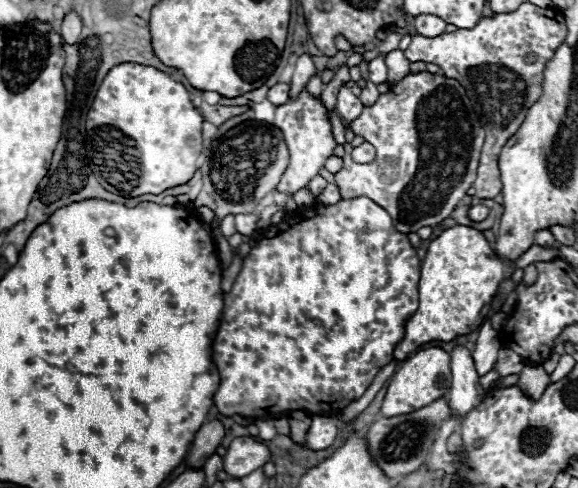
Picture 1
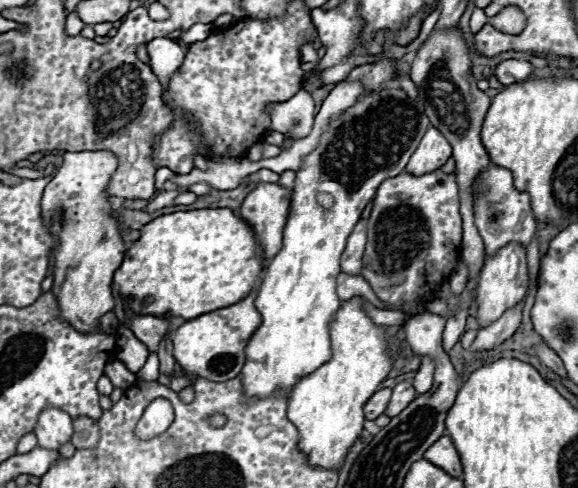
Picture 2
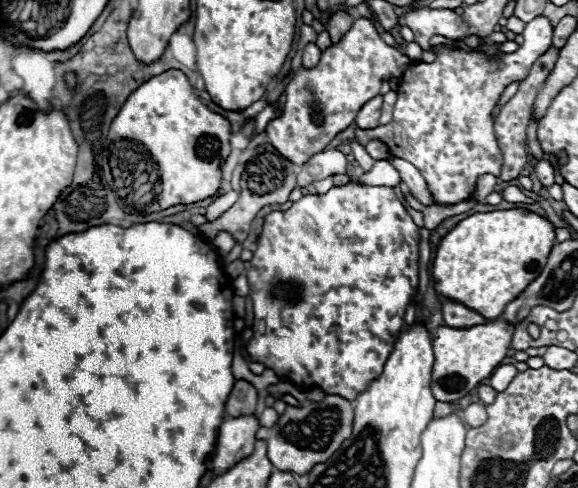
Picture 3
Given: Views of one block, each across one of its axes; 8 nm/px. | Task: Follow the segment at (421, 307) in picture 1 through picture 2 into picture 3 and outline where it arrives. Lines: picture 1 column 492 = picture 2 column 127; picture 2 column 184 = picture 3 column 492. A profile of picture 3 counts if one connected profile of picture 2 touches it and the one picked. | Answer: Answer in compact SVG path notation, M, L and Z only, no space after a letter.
M526 208L476 212L442 238L432 268L434 288L440 296L456 300L484 318L498 318L504 306L540 276L554 240L554 224Z

